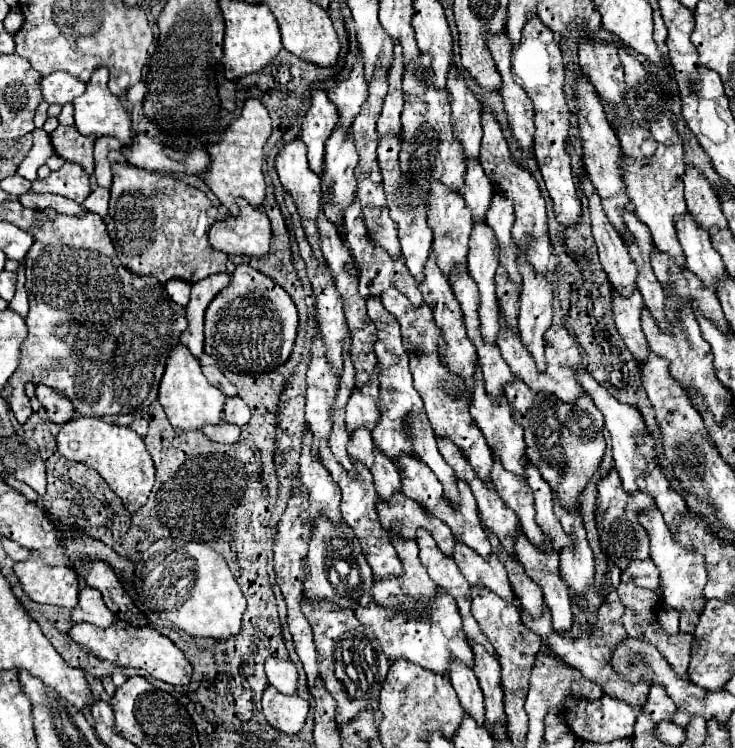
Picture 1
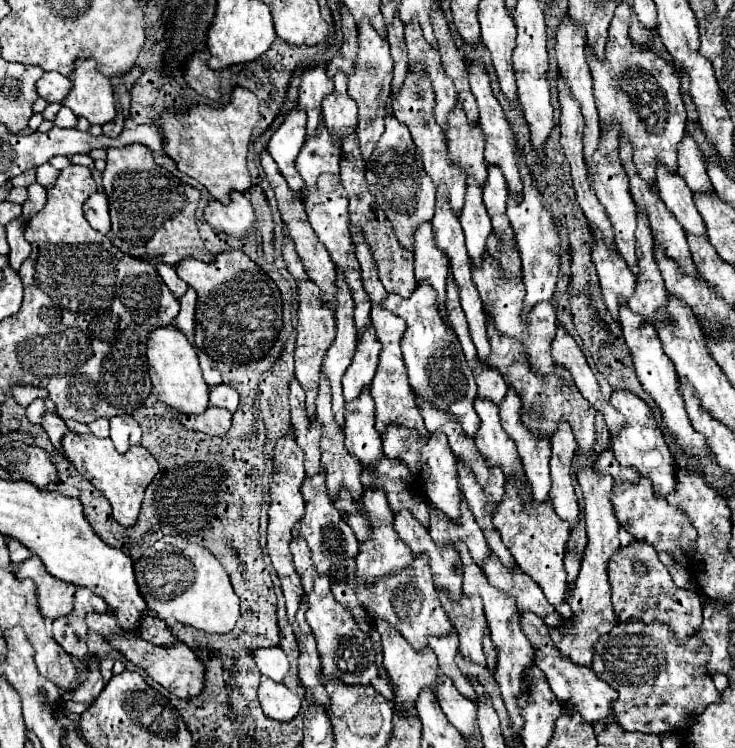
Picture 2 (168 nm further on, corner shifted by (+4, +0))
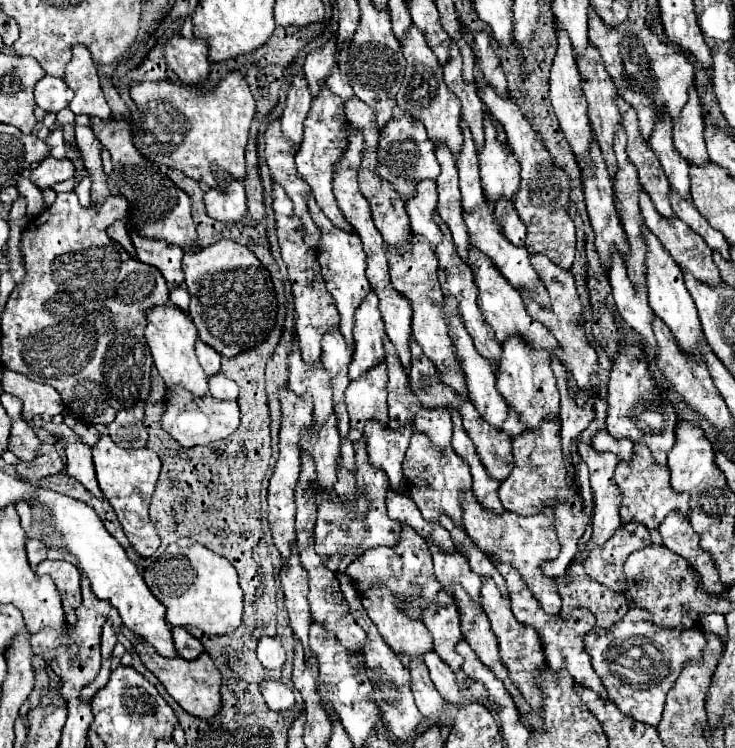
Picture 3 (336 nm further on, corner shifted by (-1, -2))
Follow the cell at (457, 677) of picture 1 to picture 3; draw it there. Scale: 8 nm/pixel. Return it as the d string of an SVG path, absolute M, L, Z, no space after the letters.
M427 605L421 613L421 621L433 633L435 653L453 669L459 671L463 657L455 653L457 641L463 637L459 629L459 611L457 605Z

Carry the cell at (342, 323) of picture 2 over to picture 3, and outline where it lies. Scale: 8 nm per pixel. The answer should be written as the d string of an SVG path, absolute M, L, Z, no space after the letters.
M309 195L307 199L309 205L309 213L311 219L315 221L317 229L321 231L321 239L319 239L319 263L321 263L321 271L323 271L323 279L327 285L327 291L333 295L337 311L339 311L339 329L345 337L345 341L349 345L353 345L353 313L359 305L359 301L365 297L365 293L369 291L369 281L365 275L365 253L363 253L363 245L361 239L357 237L357 233L347 233L337 229L327 217L325 213L319 209L319 205L315 203L315 197Z

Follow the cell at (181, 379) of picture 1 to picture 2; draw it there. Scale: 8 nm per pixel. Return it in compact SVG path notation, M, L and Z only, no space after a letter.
M174 325L158 327L150 331L146 357L150 365L152 391L162 403L170 405L176 413L202 413L208 409L210 387L202 377L202 371L198 365L198 353Z

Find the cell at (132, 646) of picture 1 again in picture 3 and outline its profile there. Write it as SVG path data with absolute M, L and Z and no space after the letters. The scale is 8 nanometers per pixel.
M123 627L123 633L125 637L135 645L143 665L161 681L161 685L167 689L167 693L193 717L199 717L199 719L207 719L207 717L213 717L219 713L221 709L221 693L219 693L219 687L221 687L221 673L219 669L213 665L211 657L207 653L203 653L197 661L185 661L181 657L177 659L167 659L167 657L161 657L147 641L143 641L141 637L137 637L135 633L131 633L129 629Z

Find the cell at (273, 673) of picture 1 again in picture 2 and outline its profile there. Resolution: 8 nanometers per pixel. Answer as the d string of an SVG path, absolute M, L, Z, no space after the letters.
M268 647L268 649L258 649L254 653L254 661L260 669L262 675L270 677L276 683L282 683L284 677L288 675L288 657L284 655L284 651L280 647Z

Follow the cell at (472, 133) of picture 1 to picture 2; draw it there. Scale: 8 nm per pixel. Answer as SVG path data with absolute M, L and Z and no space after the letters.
M436 3L434 11L432 11L432 27L434 27L434 37L438 41L438 51L442 57L442 67L446 71L446 75L452 79L456 91L458 91L458 99L462 103L462 109L470 121L470 125L478 123L478 107L474 101L474 95L470 93L470 85L468 85L468 67L464 63L464 59L460 57L452 33L448 29L448 23L440 11L440 5Z

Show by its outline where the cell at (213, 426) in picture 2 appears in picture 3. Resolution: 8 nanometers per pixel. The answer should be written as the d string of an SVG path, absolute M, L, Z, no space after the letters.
M181 385L167 387L165 391L165 409L161 413L161 427L183 447L209 445L213 441L229 437L239 427L239 405L237 401L215 399L209 393L203 397L195 397Z

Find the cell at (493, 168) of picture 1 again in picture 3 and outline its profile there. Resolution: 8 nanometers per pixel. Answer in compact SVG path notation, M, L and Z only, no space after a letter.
M485 31L475 33L475 43L479 47L477 57L479 57L479 67L483 69L485 79L489 81L489 85L499 95L507 95L507 79L505 79L505 73L501 69L501 61L499 61L499 57L493 51L493 45L491 45L489 35Z

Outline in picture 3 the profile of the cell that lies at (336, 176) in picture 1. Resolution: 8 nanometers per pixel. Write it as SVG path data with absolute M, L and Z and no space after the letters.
M339 63L331 69L329 79L327 79L327 87L329 87L335 95L339 95L343 101L347 101L349 97L353 97L353 89L351 89L351 85L349 85L349 81L347 81L347 73L343 71L343 67L341 67Z

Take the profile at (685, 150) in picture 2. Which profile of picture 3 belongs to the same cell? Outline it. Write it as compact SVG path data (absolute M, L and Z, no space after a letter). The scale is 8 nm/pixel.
M695 85L689 89L689 99L681 109L681 117L673 121L673 141L677 151L697 165L709 161L705 139L703 139L703 115L701 115L701 99L695 91Z

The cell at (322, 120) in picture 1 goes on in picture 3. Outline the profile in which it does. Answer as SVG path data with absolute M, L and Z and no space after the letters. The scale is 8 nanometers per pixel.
M329 39L321 49L311 51L305 57L305 77L309 81L309 89L313 95L319 93L319 83L325 81L329 77L329 69L335 65L335 53L337 53L337 45L333 39Z

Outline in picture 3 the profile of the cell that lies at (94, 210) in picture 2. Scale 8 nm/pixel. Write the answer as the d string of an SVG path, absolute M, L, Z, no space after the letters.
M123 221L113 223L113 225L107 229L107 235L109 235L113 241L117 241L131 257L135 257L135 247L133 247L133 243L131 243L131 237L129 237L127 227L125 227Z

